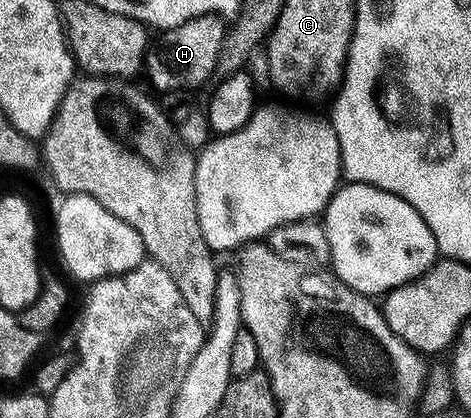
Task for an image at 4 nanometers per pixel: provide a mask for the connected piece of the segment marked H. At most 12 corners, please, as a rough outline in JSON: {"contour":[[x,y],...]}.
{"contour":[[210,17],[164,30],[145,54],[157,89],[195,90],[216,77]]}

